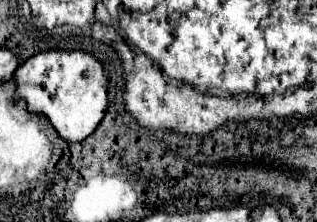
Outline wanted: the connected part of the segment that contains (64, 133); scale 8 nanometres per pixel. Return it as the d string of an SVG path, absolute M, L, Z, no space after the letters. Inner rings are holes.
M84 50L40 52L16 70L16 96L28 104L30 112L44 114L56 132L68 142L82 142L102 122L108 108L108 76L104 64Z

